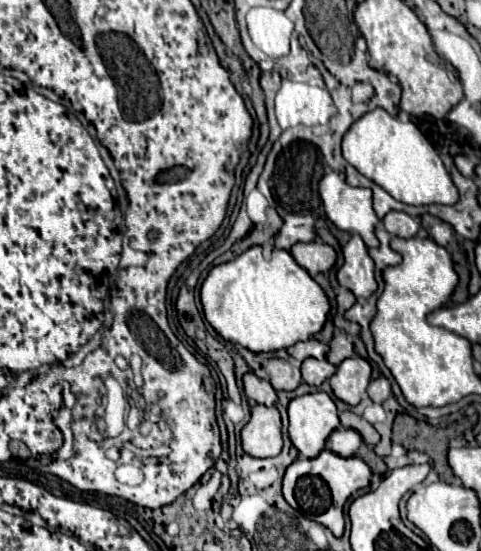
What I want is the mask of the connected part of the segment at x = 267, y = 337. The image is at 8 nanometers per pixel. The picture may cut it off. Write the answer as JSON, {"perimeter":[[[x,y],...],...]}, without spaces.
{"perimeter":[[[254,245],[242,255],[234,257],[228,263],[216,265],[208,277],[204,279],[200,289],[200,299],[206,321],[214,327],[214,331],[224,341],[234,341],[246,349],[250,349],[250,341],[254,339],[254,353],[262,351],[278,351],[286,349],[298,341],[306,341],[316,335],[328,317],[330,303],[322,287],[302,269],[288,251],[272,249],[270,257],[264,257],[262,247]]]}

